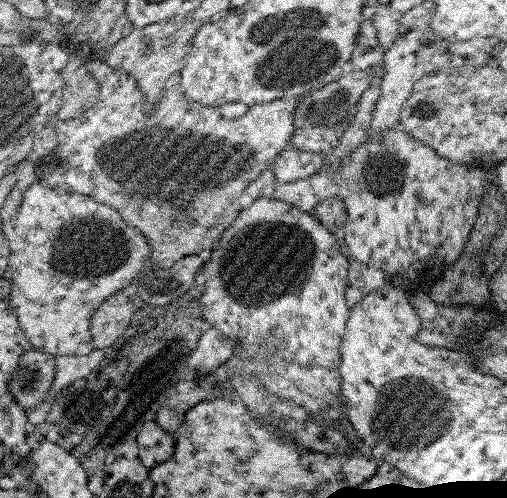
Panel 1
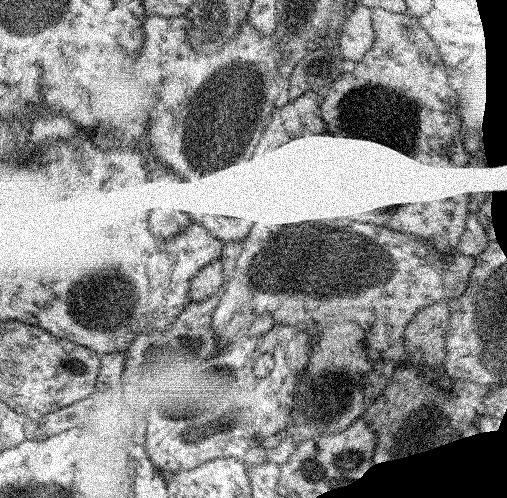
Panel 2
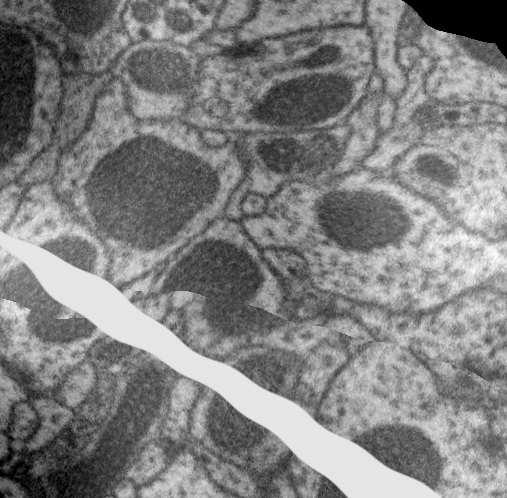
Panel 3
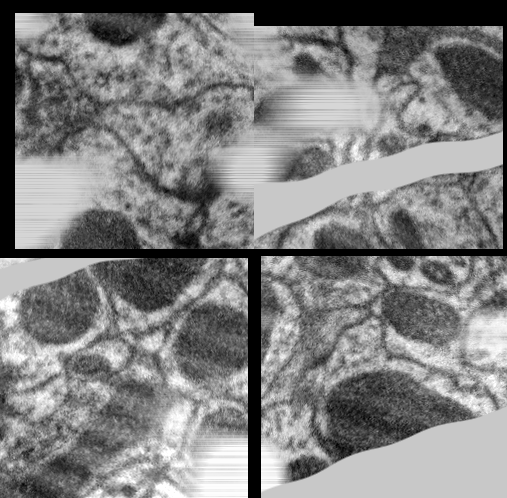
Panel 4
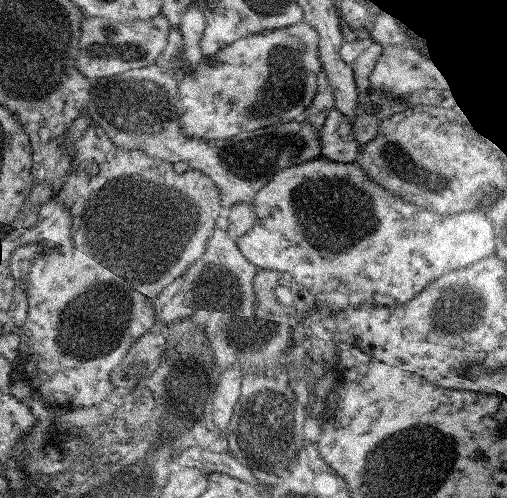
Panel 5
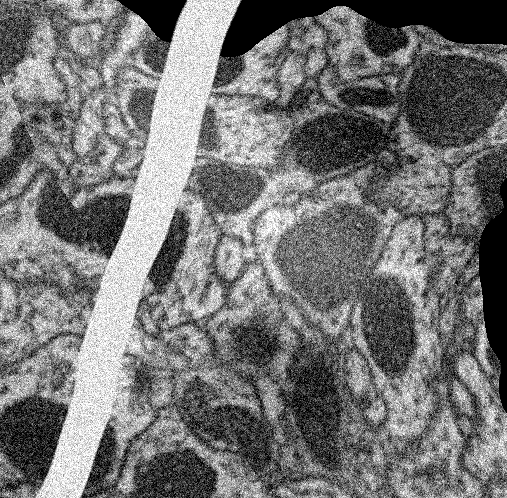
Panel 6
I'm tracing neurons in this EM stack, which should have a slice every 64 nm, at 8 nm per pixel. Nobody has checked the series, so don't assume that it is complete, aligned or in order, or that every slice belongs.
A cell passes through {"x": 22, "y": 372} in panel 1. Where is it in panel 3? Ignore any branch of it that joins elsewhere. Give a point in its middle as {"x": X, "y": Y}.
{"x": 25, "y": 417}

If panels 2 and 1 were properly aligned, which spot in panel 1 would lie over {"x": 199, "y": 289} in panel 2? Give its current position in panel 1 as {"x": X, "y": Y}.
{"x": 300, "y": 164}

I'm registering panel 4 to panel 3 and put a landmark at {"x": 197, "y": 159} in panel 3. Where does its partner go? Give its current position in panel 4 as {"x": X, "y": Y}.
{"x": 453, "y": 400}

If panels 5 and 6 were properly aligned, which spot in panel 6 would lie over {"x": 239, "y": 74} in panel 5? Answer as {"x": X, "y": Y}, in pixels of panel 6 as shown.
{"x": 243, "y": 122}

